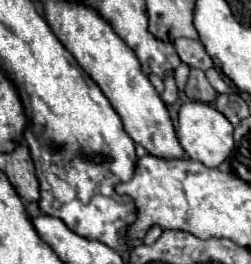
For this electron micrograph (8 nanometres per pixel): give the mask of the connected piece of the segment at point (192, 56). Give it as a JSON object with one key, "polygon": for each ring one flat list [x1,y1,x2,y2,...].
{"polygon":[[175,39,173,45,175,45,181,61,187,63,189,67,197,67,197,69,203,69,203,71,213,67,211,57,207,55,205,47,199,41,195,41,195,39]]}

